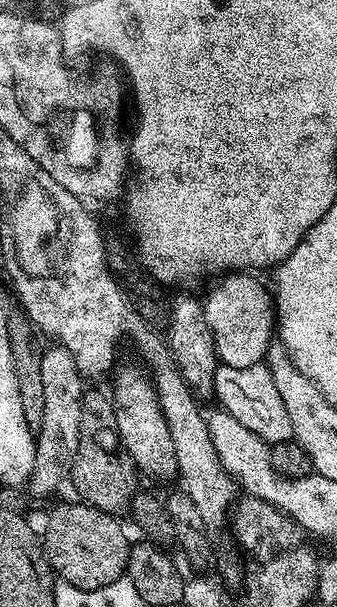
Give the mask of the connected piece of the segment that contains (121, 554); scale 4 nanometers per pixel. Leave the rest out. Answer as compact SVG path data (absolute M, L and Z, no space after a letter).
M82 501L67 502L47 518L47 531L41 534L47 562L60 579L79 589L105 588L125 574L132 539L127 539L118 517L106 514Z

